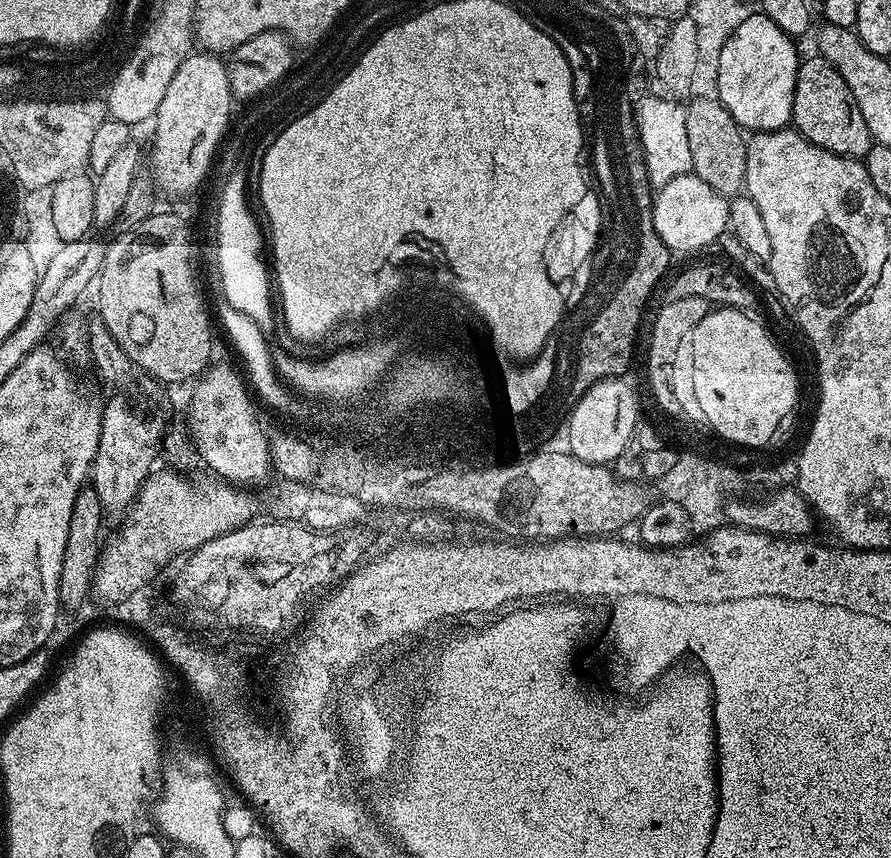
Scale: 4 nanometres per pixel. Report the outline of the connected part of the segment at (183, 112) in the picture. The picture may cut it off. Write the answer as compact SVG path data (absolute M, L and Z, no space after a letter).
M204 50L188 55L178 70L174 70L174 78L170 78L166 94L162 94L162 102L158 102L154 117L156 129L152 132L152 176L164 192L192 192L203 180L205 183L221 141L229 131L228 115L232 112L234 97L228 89L228 70L223 59L220 61L218 57L210 55L214 54Z

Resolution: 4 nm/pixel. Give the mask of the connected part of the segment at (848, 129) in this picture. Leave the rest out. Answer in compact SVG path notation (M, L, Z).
M813 54L809 60L801 59L794 86L792 124L811 144L839 156L862 158L874 143L866 118L862 118L862 110L858 110L854 94L850 94L850 86L842 82L842 74L819 54Z

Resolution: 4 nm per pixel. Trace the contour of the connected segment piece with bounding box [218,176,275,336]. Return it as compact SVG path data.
M232 176L232 180L226 186L224 198L222 198L222 218L218 220L220 264L222 265L222 274L224 274L225 290L230 301L237 308L245 310L246 316L250 317L266 336L274 328L274 304L273 301L272 304L270 302L272 282L260 254L261 225L257 223L256 219L250 219L244 210L247 202L242 202L242 178L244 176Z

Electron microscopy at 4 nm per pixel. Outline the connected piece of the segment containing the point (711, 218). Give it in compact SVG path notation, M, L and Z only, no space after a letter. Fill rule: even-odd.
M693 174L678 176L659 185L650 209L658 238L662 238L673 253L696 252L707 244L715 245L728 226L728 200Z

